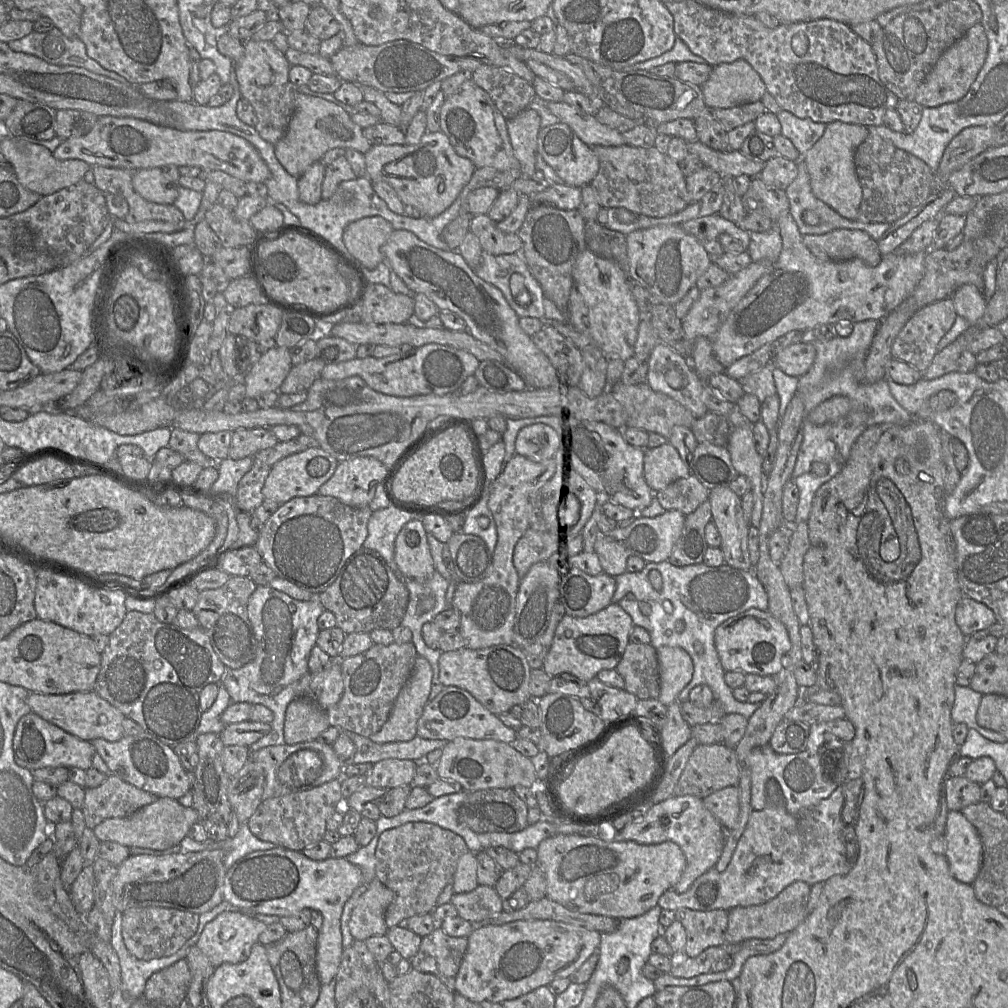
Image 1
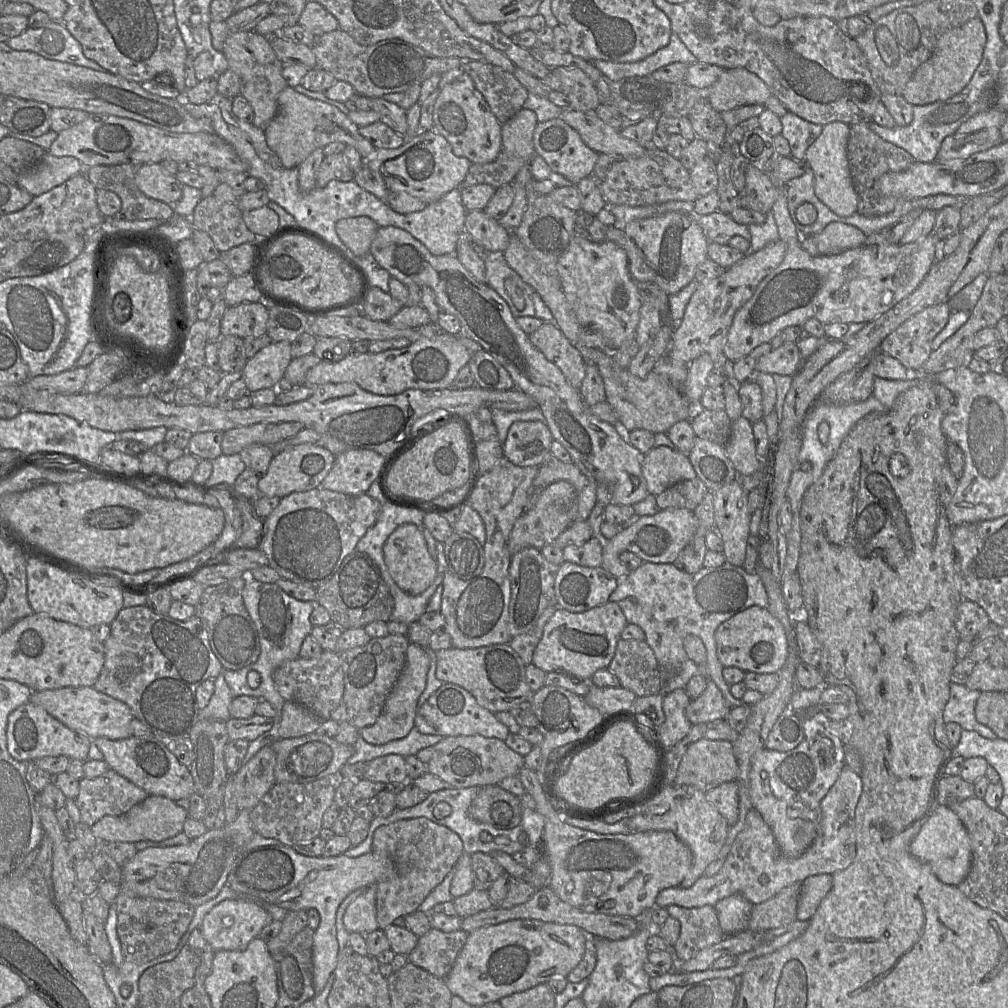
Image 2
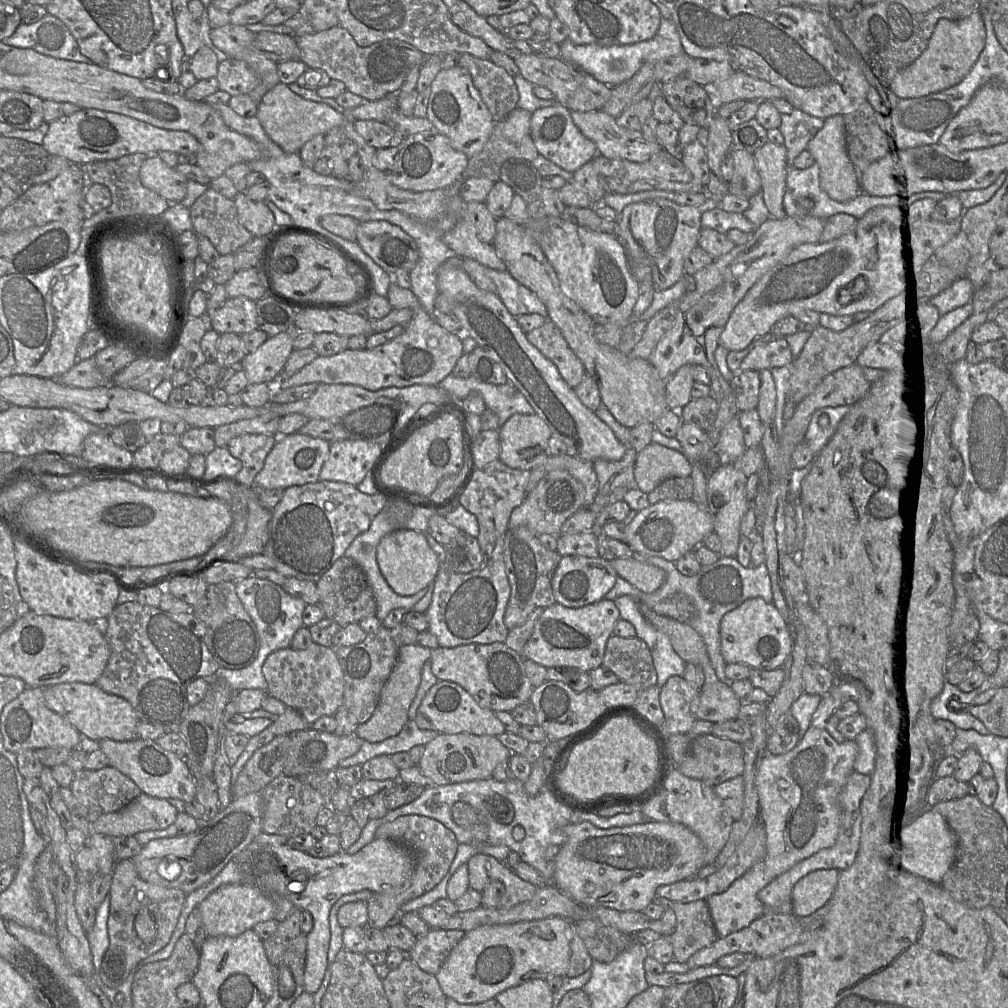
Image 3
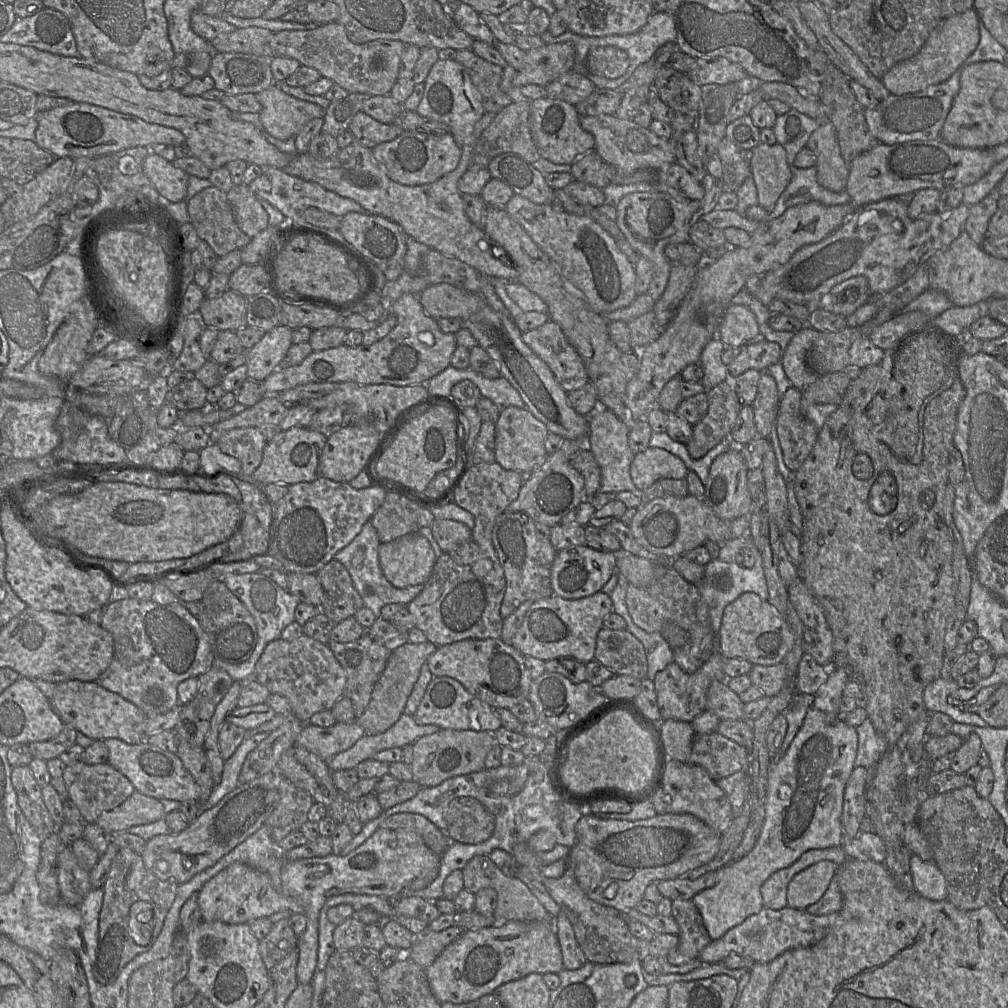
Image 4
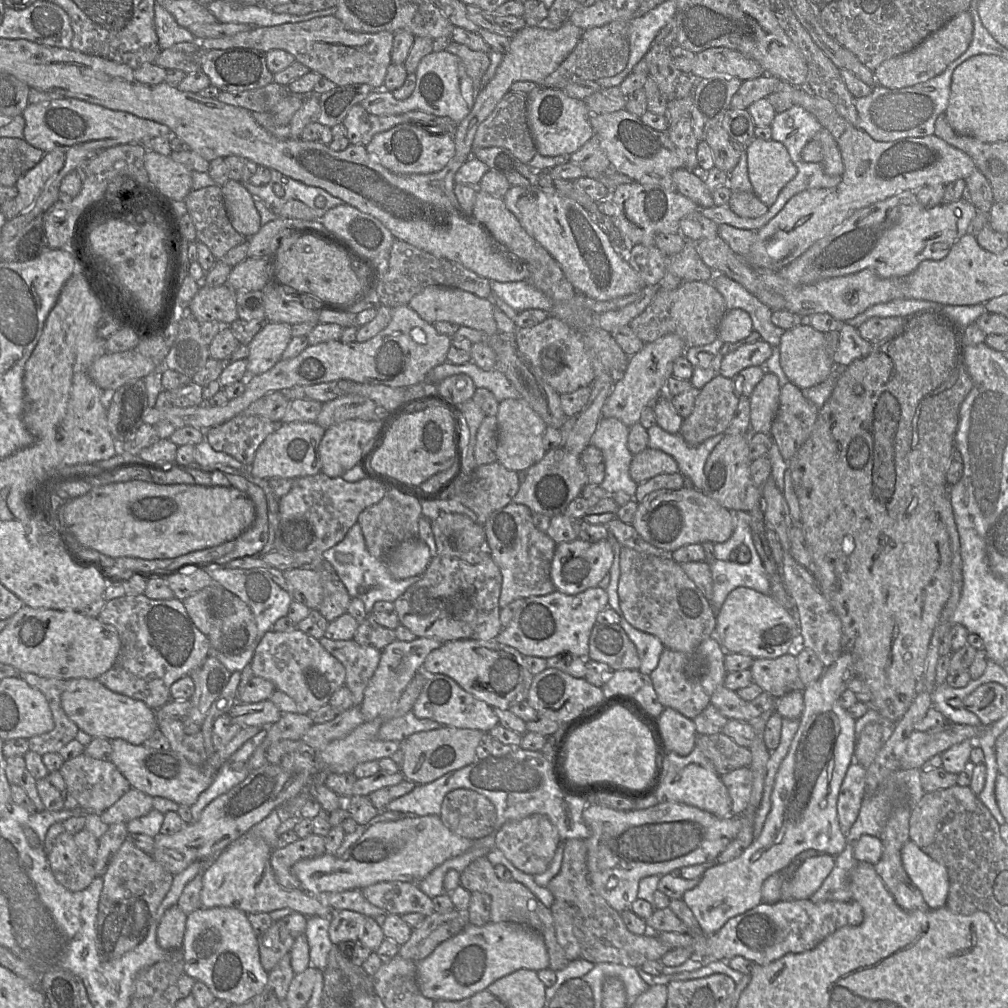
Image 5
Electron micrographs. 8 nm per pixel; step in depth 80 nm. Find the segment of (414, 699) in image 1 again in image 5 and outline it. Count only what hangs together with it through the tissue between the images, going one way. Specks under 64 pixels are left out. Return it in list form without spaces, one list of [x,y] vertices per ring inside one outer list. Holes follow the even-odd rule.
[[[417,637],[412,641],[396,640],[381,650],[379,665],[370,679],[360,706],[365,721],[371,721],[386,712],[400,699],[430,652],[439,648],[442,641],[430,637]]]

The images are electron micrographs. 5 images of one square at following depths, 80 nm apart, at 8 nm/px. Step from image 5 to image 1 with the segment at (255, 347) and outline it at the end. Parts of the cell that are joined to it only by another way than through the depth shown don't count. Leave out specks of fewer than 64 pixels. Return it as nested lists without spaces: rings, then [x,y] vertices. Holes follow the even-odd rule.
[[[269,349],[244,375],[246,397],[256,399],[266,392],[278,391],[292,366],[289,349]]]

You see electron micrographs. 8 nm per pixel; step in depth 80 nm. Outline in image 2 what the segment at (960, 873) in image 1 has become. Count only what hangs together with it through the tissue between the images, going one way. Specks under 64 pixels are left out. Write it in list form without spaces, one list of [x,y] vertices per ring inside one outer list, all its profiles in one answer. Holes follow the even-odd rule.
[[[939,805],[909,844],[912,856],[928,864],[944,884],[958,886],[968,875],[972,863],[969,834],[959,817],[947,806]]]

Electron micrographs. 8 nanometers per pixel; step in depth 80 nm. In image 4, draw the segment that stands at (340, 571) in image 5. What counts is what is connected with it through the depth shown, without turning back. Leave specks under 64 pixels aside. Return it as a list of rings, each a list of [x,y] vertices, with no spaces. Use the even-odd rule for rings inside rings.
[[[367,521],[360,533],[343,549],[334,555],[334,559],[341,562],[349,571],[355,589],[361,595],[365,606],[380,617],[381,609],[386,604],[400,603],[405,606],[415,599],[423,590],[424,585],[414,585],[407,588],[393,586],[385,577],[379,562],[379,546],[381,542],[377,531],[370,521]]]

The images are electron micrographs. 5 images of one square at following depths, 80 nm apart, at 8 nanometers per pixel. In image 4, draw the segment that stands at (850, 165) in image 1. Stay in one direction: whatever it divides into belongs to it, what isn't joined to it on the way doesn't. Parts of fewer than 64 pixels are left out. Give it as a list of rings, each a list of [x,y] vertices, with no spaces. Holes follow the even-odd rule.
[[[821,121],[819,128],[810,135],[806,147],[812,150],[817,157],[818,183],[833,192],[844,191],[848,181],[849,166],[841,155],[836,130],[832,122]]]

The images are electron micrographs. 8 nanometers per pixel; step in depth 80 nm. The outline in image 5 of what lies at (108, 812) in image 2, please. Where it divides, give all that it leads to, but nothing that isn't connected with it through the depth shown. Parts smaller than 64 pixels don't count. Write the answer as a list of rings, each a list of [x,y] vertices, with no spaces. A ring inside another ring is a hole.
[[[85,752],[63,762],[60,773],[66,788],[78,802],[83,812],[101,814],[116,803],[131,785],[111,760],[100,760],[88,756]]]

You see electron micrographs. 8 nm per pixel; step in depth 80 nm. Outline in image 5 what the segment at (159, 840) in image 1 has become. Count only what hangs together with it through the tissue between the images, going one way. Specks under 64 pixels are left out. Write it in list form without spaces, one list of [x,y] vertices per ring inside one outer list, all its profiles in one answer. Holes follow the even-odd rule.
[[[130,788],[116,803],[100,814],[107,824],[128,823],[133,819],[147,815],[153,809],[153,797]]]

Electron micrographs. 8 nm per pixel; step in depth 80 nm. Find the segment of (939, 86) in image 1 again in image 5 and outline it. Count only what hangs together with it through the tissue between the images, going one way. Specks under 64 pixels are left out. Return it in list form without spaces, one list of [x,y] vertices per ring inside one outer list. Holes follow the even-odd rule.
[[[969,11],[954,16],[938,30],[931,33],[911,51],[882,62],[873,75],[878,85],[900,89],[925,82],[941,74],[950,63],[960,57],[968,48],[973,37],[973,20]]]

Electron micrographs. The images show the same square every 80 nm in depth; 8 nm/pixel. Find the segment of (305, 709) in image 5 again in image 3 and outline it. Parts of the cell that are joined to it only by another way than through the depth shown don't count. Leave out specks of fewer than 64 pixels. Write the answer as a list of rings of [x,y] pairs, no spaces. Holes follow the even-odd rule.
[[[313,643],[302,650],[292,647],[276,650],[266,658],[262,666],[262,673],[267,682],[267,694],[282,701],[287,707],[297,710],[310,725],[322,716],[334,716],[343,706],[344,673],[334,647],[325,647]]]

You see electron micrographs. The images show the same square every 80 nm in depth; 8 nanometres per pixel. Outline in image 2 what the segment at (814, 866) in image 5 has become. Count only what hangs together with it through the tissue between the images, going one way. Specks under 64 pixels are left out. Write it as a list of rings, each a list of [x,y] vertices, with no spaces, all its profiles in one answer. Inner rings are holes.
[[[818,874],[807,877],[801,882],[797,904],[797,919],[810,920],[823,898],[833,885],[832,874]]]

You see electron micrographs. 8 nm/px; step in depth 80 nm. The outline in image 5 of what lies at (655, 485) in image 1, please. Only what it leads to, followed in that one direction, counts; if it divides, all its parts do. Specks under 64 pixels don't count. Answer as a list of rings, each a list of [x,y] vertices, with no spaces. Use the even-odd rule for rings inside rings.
[[[649,447],[635,454],[630,464],[630,476],[637,484],[641,484],[659,474],[678,472],[678,463],[671,455]]]

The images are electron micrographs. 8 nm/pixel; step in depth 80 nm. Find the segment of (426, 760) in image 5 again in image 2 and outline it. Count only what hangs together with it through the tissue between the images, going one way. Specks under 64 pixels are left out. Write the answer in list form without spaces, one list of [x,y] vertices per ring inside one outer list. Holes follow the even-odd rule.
[[[481,735],[443,737],[433,746],[434,751],[427,763],[428,772],[439,777],[453,788],[497,785],[509,776],[518,776],[525,766],[524,757],[497,738]]]

